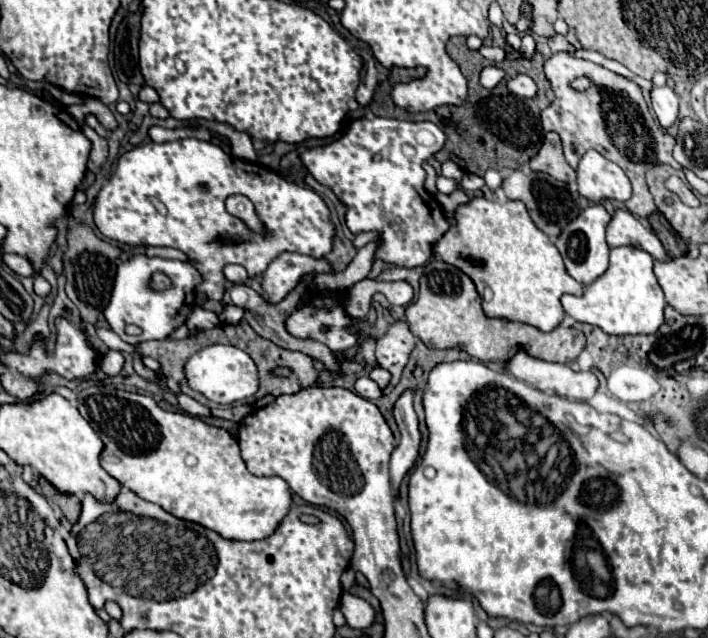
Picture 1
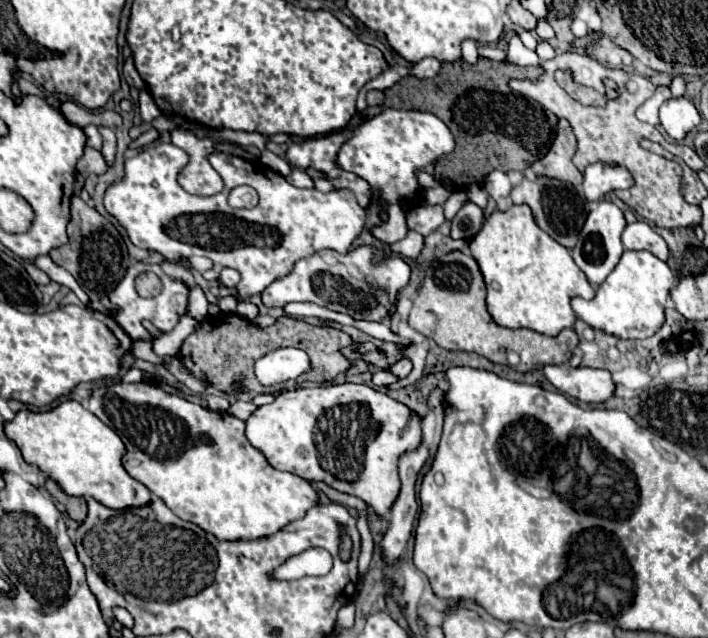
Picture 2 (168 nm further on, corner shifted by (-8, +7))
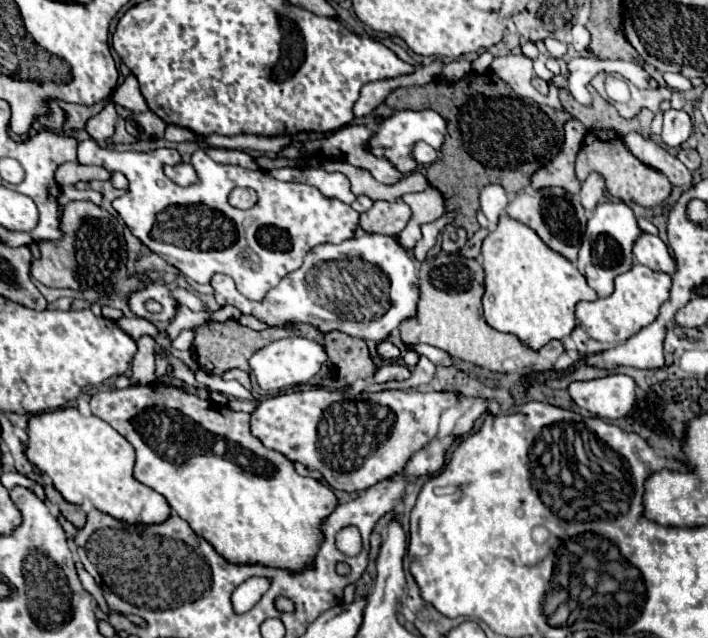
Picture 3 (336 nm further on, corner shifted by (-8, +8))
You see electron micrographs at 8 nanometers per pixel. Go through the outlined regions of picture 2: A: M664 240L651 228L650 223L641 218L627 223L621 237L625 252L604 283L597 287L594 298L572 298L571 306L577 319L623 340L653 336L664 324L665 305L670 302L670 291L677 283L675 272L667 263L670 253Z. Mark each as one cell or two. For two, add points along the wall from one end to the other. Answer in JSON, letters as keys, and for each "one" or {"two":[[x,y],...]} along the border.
{"A":{"two":[[625,250],[644,249],[666,262]]}}

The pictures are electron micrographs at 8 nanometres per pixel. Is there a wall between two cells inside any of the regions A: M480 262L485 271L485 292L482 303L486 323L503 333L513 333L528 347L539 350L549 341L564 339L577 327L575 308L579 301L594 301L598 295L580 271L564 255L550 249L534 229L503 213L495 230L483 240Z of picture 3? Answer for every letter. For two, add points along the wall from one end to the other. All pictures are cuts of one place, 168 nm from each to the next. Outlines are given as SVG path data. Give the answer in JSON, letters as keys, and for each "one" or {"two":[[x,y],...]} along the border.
{"A":"one"}

